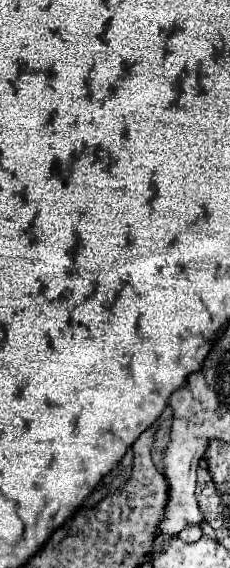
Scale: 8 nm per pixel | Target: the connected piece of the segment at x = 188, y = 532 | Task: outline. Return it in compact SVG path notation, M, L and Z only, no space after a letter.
M190 525L179 532L178 537L187 543L194 543L202 536L202 530L198 525Z

